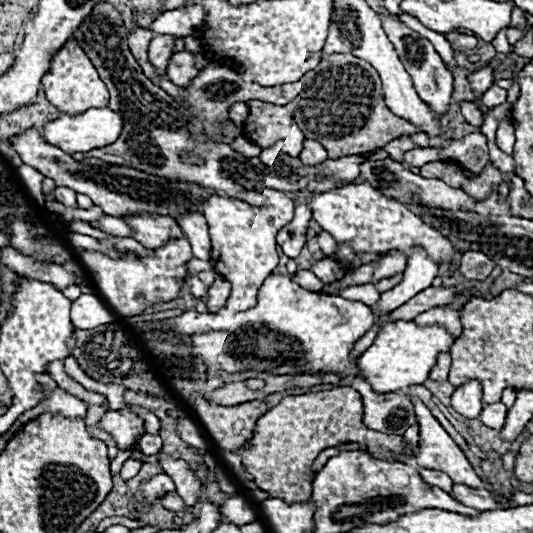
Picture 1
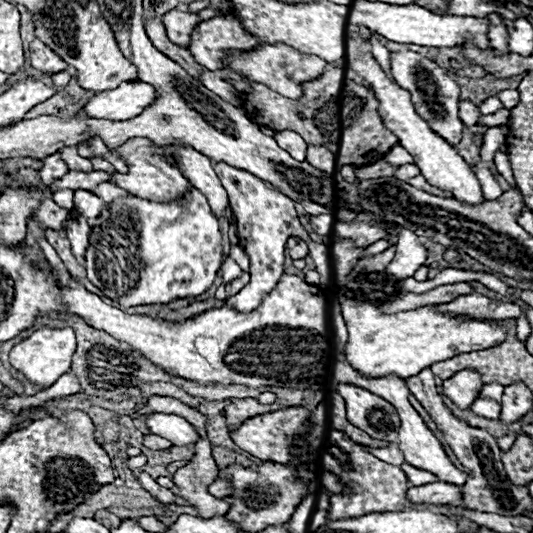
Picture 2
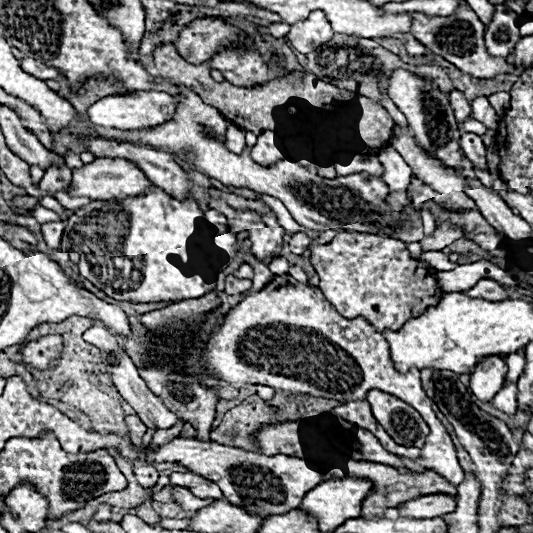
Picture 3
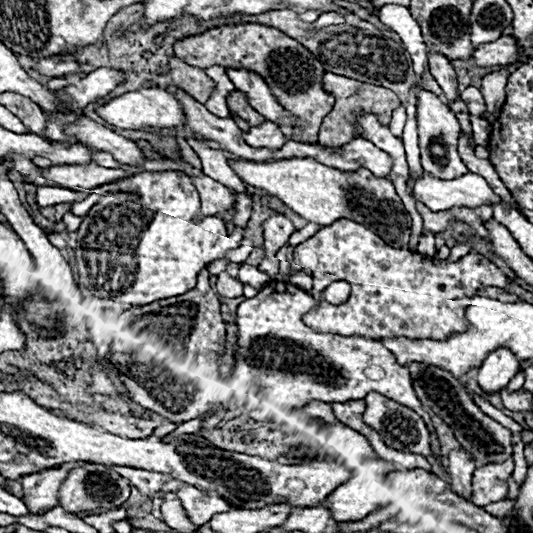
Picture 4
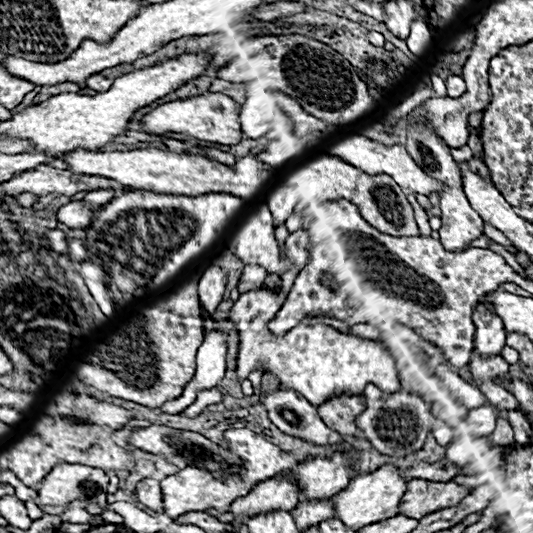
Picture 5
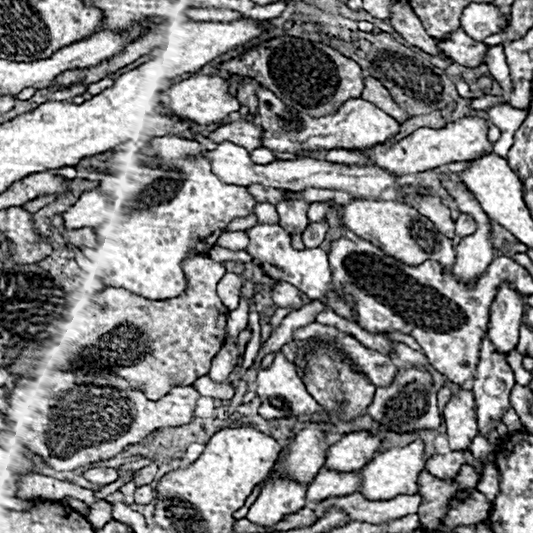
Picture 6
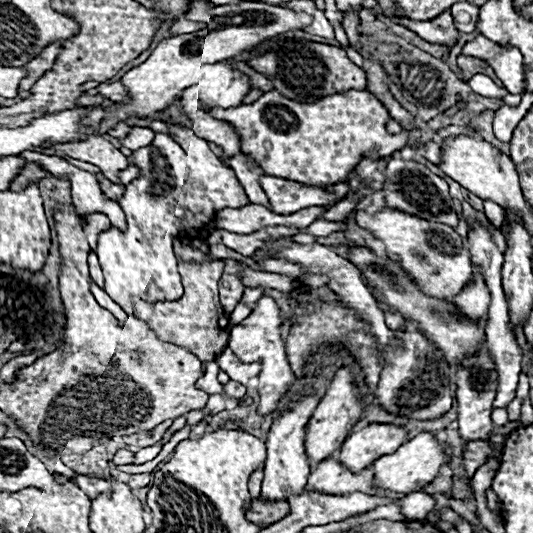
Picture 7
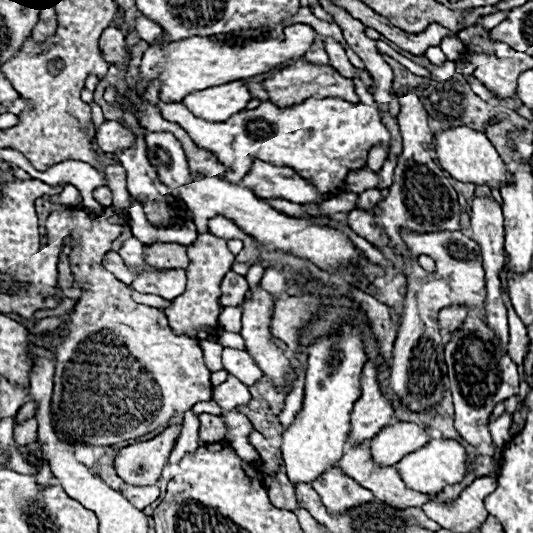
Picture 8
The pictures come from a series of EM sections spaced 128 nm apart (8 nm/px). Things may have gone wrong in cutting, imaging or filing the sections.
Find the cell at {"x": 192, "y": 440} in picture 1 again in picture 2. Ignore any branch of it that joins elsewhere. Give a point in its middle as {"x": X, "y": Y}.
{"x": 172, "y": 427}

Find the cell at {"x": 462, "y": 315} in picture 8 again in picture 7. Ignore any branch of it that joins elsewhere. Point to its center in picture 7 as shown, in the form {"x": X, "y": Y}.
{"x": 475, "y": 301}

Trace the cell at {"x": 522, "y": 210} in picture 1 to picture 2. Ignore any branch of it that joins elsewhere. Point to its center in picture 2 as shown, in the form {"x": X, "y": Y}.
{"x": 501, "y": 158}

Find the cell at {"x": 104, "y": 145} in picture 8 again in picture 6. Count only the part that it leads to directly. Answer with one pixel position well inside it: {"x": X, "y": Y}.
{"x": 158, "y": 126}

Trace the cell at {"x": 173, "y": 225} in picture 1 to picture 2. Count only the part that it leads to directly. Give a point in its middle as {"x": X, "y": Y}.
{"x": 151, "y": 176}

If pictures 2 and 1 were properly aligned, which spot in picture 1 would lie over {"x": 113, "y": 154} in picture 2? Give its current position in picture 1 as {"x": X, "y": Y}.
{"x": 89, "y": 185}

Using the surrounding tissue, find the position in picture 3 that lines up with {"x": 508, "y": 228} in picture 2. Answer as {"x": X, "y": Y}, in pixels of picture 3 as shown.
{"x": 521, "y": 228}

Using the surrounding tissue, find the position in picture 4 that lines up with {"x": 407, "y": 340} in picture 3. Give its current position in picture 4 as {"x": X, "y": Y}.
{"x": 408, "y": 344}

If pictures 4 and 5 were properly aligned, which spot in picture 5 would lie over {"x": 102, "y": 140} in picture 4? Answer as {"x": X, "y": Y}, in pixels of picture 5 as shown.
{"x": 124, "y": 150}

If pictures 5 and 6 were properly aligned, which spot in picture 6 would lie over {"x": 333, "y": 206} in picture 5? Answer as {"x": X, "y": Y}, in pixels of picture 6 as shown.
{"x": 356, "y": 235}

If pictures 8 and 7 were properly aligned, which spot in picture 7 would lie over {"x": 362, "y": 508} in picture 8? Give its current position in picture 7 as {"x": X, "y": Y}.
{"x": 341, "y": 507}

